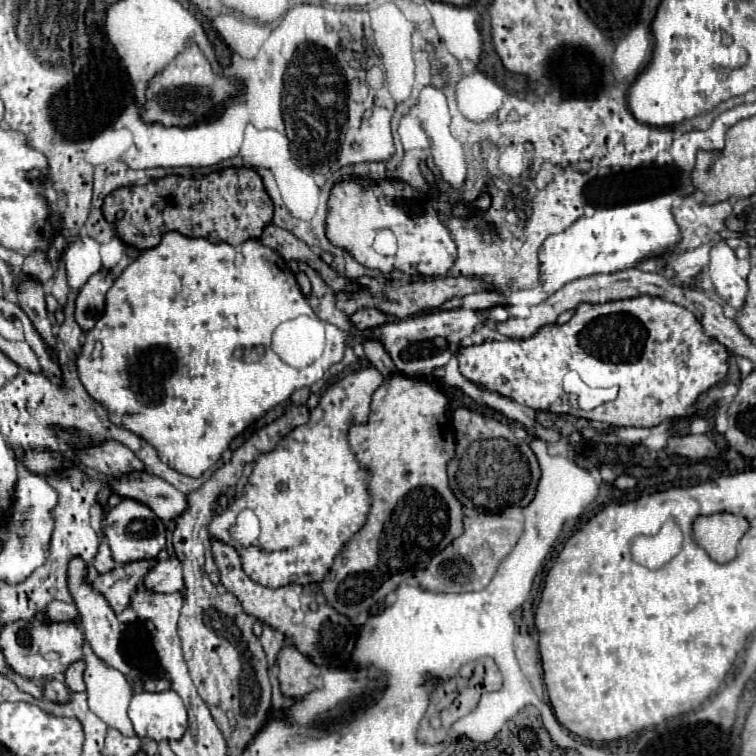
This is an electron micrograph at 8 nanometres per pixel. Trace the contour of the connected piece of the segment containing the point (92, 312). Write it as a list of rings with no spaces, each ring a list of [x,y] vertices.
[[[99,270],[81,288],[75,304],[75,318],[83,330],[91,330],[95,322],[101,318],[105,308],[105,294],[111,288],[111,284],[113,284],[111,274],[107,270]]]

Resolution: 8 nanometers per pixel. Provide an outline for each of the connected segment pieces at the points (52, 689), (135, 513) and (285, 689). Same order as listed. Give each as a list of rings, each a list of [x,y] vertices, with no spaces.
[[[55,676],[49,682],[45,682],[43,686],[43,694],[49,700],[59,700],[59,702],[67,702],[69,700],[69,688],[65,686],[65,678],[63,676]]]
[[[121,500],[121,504],[117,504],[105,514],[103,534],[109,540],[111,558],[117,564],[129,564],[137,560],[155,560],[161,554],[161,550],[165,550],[165,542],[167,542],[165,524],[145,504],[135,500]]]
[[[285,644],[277,654],[281,692],[289,698],[301,698],[315,690],[313,678],[319,676],[319,666],[301,654],[295,646]]]

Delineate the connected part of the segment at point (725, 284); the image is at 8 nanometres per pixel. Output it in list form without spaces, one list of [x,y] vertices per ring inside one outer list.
[[[719,242],[713,246],[711,260],[709,260],[709,274],[717,296],[725,304],[737,310],[745,306],[747,282],[739,276],[735,252],[725,242]]]

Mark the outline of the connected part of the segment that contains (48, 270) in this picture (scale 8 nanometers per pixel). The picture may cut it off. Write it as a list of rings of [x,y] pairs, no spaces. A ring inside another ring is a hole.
[[[39,250],[33,252],[31,256],[27,256],[25,264],[21,268],[23,278],[35,278],[41,284],[45,284],[53,274],[55,274],[53,266],[47,262],[47,256],[43,252],[39,252]]]

